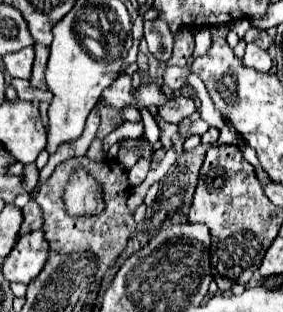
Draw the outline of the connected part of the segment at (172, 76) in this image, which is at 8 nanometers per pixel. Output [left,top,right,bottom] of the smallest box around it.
[162,67,188,91]

